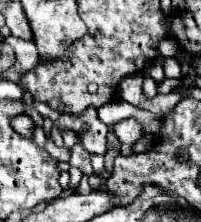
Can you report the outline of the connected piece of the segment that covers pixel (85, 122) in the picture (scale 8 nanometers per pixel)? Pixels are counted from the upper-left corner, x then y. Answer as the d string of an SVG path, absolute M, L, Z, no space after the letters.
M88 107L84 113L78 113L78 115L60 115L60 113L54 113L50 115L54 117L54 123L62 123L76 131L78 137L80 137L80 143L86 147L86 151L94 153L94 155L104 155L106 153L106 133L108 133L108 127L98 119L98 113L94 107Z

